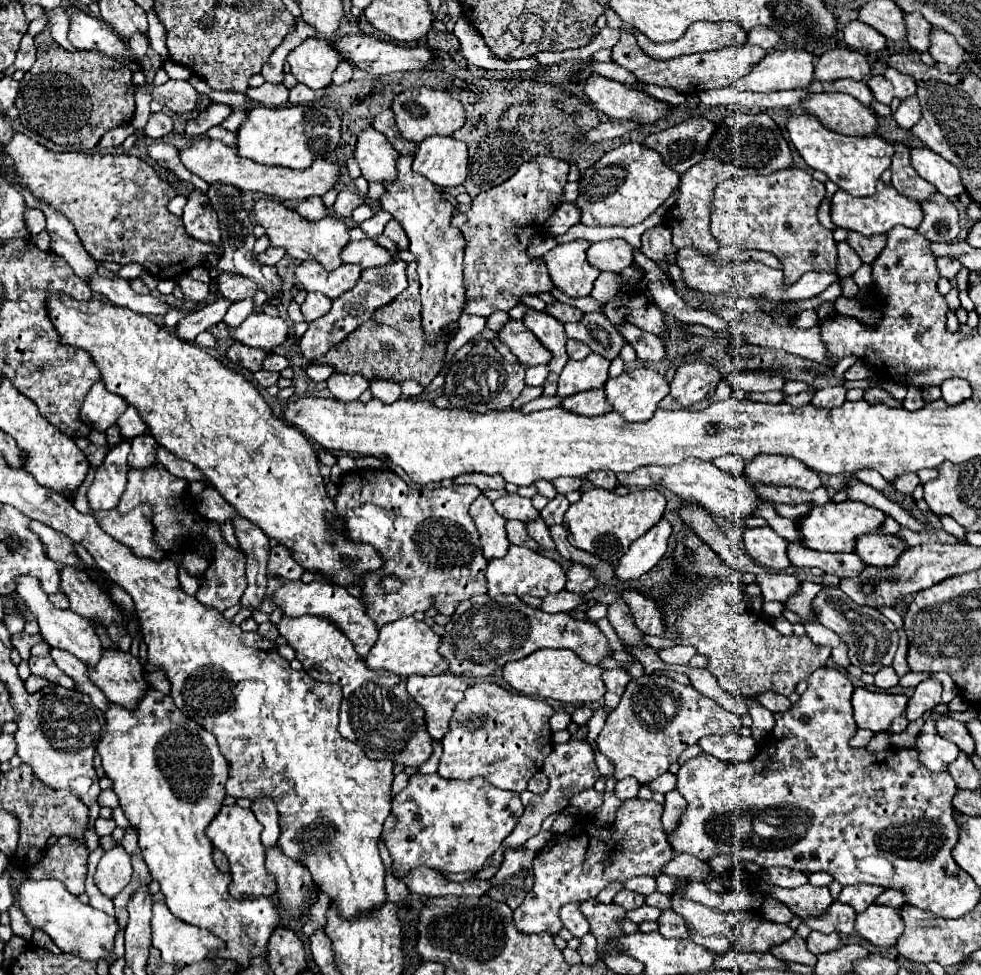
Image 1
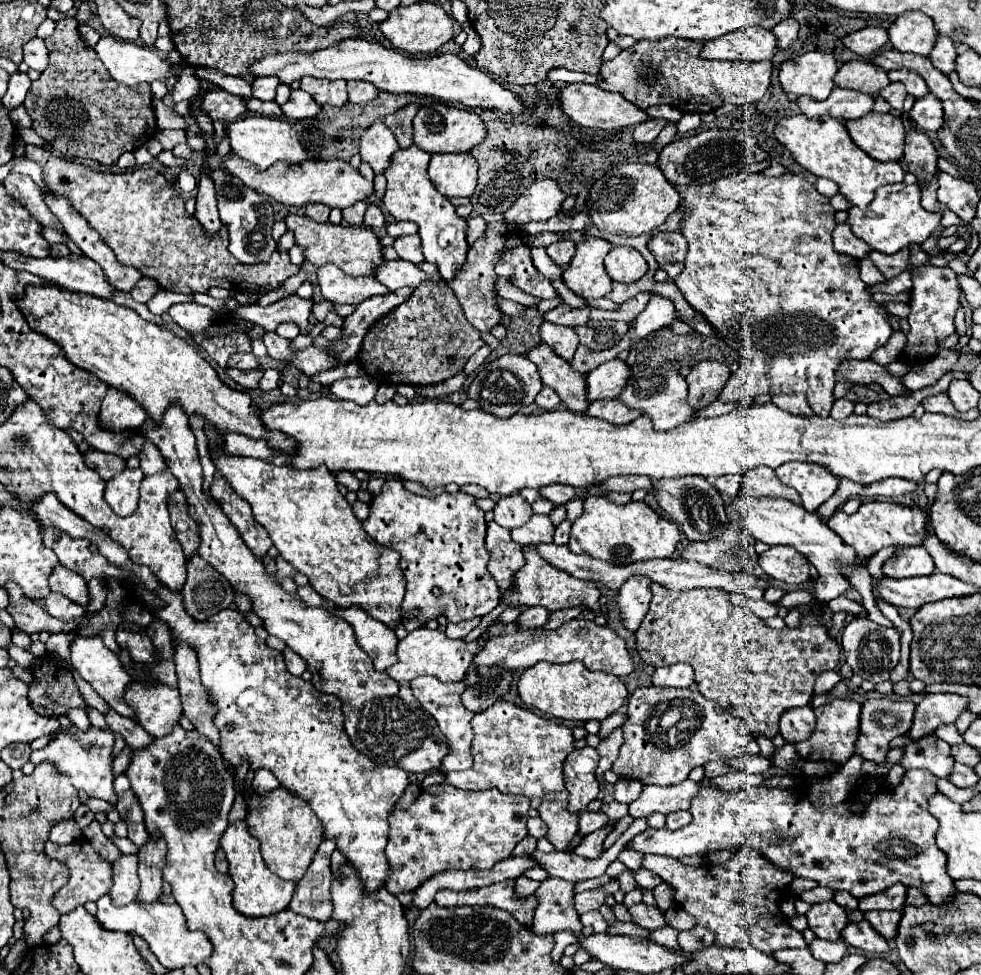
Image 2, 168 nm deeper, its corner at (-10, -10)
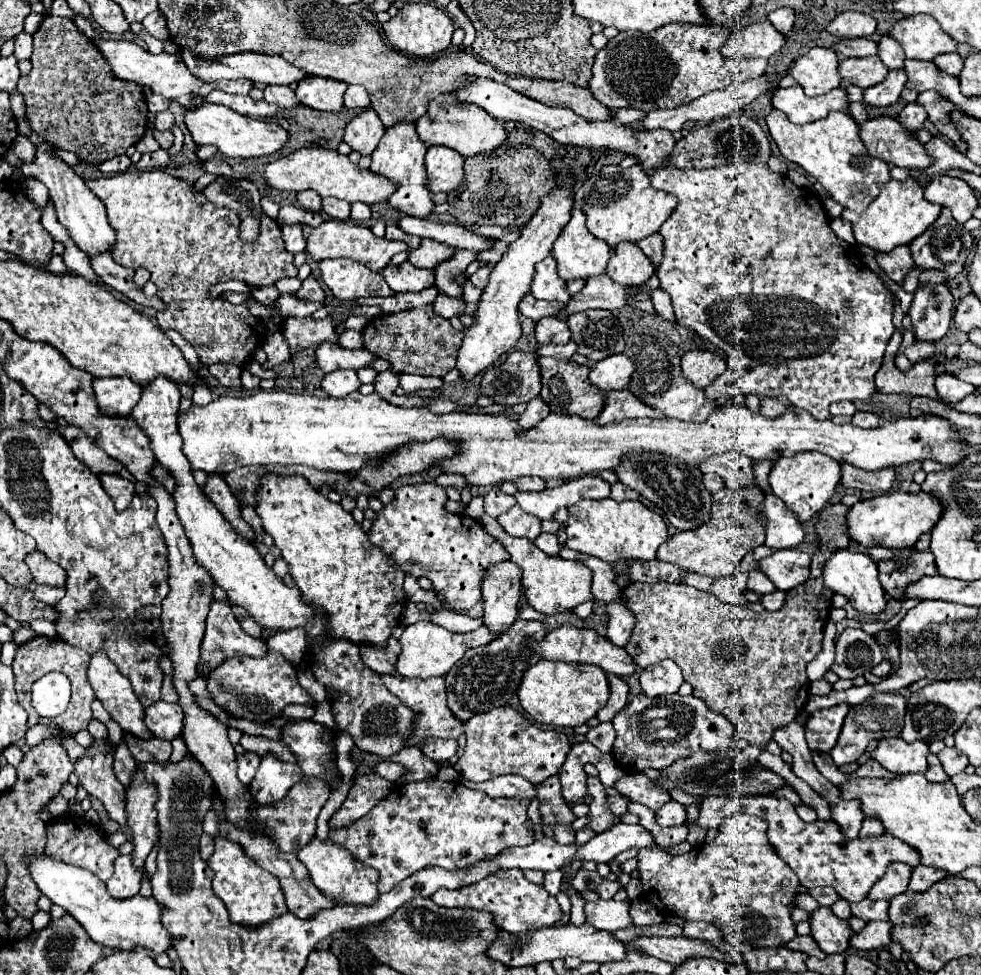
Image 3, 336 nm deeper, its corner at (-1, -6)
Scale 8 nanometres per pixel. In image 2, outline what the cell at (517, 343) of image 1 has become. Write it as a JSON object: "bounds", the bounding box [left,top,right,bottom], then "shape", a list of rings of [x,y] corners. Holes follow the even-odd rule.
{"bounds":[525,344,589,412],"shape":[[[537,344],[525,354],[541,374],[545,386],[551,386],[571,412],[583,412],[589,406],[585,398],[585,376],[575,372],[569,362],[559,358],[547,344]]]}

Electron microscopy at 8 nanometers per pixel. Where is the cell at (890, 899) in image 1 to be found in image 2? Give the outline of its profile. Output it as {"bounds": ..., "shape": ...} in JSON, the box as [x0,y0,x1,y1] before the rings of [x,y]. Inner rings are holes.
{"bounds":[903,888,927,906],"shape":[[[909,888],[907,890],[907,898],[905,898],[905,904],[903,906],[923,906],[927,900],[923,898],[923,892],[921,890],[915,890],[915,888]]]}

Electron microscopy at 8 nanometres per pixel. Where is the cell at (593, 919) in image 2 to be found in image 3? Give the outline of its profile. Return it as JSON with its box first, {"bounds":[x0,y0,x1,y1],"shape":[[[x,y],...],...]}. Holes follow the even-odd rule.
{"bounds":[584,900,632,932],"shape":[[[616,900],[586,902],[584,914],[586,914],[586,924],[598,930],[614,932],[618,928],[632,926],[632,918],[628,914],[628,902],[616,902]]]}

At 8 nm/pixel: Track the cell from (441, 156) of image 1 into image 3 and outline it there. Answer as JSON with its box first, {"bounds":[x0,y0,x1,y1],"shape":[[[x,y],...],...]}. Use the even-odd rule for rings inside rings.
{"bounds":[424,146,464,192],"shape":[[[430,146],[424,158],[428,190],[432,192],[452,192],[460,186],[464,178],[462,156],[446,146]]]}

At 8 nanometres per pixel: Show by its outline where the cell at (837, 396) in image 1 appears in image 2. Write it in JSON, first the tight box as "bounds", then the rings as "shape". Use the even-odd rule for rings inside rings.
{"bounds":[831,398,853,420],"shape":[[[839,398],[839,400],[835,400],[835,404],[833,404],[833,408],[831,408],[831,418],[835,418],[835,420],[843,420],[843,418],[847,418],[849,414],[853,414],[853,402],[851,400],[847,400],[847,398]]]}

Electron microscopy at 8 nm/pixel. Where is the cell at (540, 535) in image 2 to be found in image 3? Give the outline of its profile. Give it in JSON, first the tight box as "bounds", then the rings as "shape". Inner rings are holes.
{"bounds":[498,504,542,540],"shape":[[[518,504],[512,506],[508,512],[500,514],[498,522],[510,536],[524,536],[528,540],[534,540],[542,532],[540,530],[542,520],[538,516],[532,516],[532,514],[524,512]]]}

